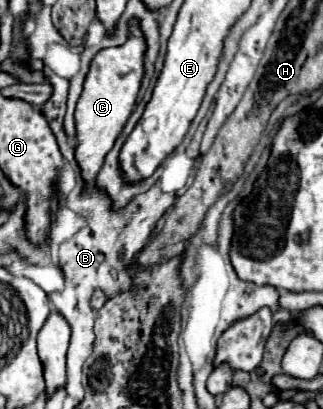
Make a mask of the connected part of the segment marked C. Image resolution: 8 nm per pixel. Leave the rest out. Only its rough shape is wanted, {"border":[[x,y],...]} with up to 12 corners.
{"border":[[145,36],[99,50],[75,110],[91,182],[135,108]]}

